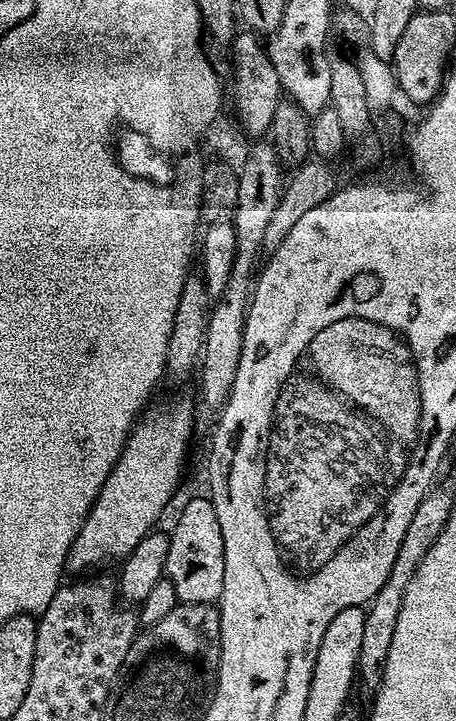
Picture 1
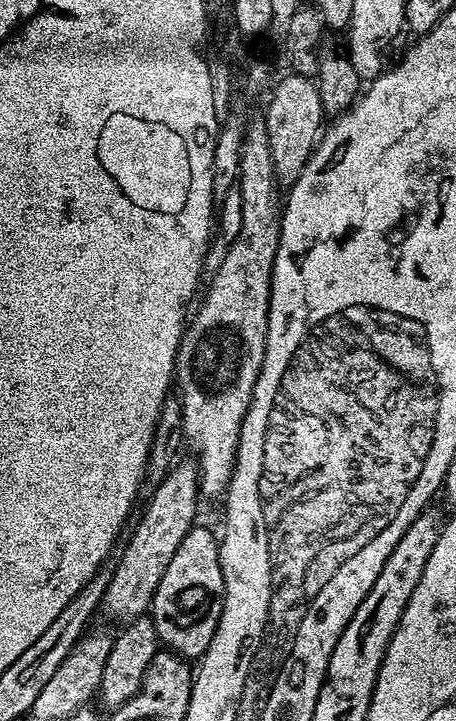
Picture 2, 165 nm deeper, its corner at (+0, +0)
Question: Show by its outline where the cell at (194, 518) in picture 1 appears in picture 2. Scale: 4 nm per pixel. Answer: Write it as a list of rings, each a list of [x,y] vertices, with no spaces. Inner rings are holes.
[[[193,526],[182,538],[162,582],[152,599],[150,615],[161,645],[178,656],[199,658],[210,646],[224,605],[224,575],[220,565],[220,540],[208,528]]]

